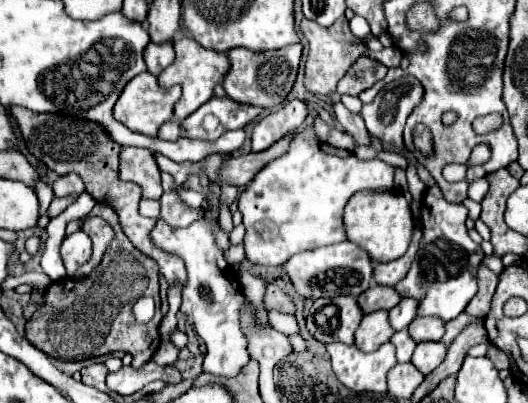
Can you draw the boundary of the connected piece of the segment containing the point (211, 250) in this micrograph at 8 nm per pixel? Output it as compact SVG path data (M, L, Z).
M202 218L186 228L170 228L166 222L158 220L156 228L152 230L152 242L156 242L156 246L166 252L178 254L186 264L188 280L184 286L180 312L194 320L194 330L208 346L202 366L204 372L212 372L218 376L236 376L250 360L246 332L240 326L244 294L234 270L224 260L224 252L216 244L216 224Z

